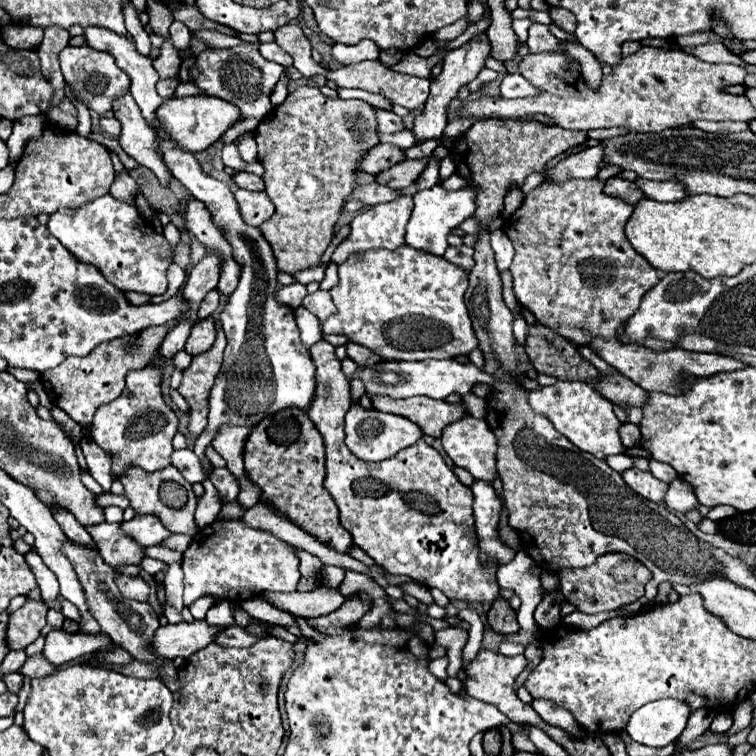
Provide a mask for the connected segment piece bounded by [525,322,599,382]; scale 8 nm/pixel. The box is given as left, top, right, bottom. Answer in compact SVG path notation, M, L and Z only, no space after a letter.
M535 322L527 328L525 352L531 364L541 374L555 376L557 380L585 380L593 382L599 378L597 368L587 362L577 348L555 330Z

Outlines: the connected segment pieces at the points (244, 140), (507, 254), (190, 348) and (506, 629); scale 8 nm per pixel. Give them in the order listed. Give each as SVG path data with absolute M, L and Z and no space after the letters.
M243 132L237 136L237 148L245 162L253 162L253 160L257 160L257 144L255 144L255 138L247 136L247 134L251 134L251 132Z
M501 228L491 232L491 246L493 246L493 252L495 252L499 272L507 270L511 266L513 256L515 256L515 248L513 248L513 242L509 240L509 236Z
M203 318L203 320L199 320L191 328L191 334L187 338L185 350L191 356L195 356L195 354L201 354L207 348L211 348L213 342L215 342L215 324L213 324L213 318Z
M499 598L495 602L495 606L491 606L487 620L489 620L489 626L499 634L517 632L517 628L519 628L519 624L515 620L515 610L509 606L509 602L505 598Z

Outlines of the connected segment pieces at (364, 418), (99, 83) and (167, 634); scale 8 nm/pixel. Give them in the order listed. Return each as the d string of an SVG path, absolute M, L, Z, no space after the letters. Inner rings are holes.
M353 404L351 410L345 416L345 444L347 448L363 460L387 460L393 458L395 454L399 454L403 448L413 446L417 440L423 438L421 428L407 420L405 416L395 416L395 414L387 414L387 412L379 412L379 410L365 410L359 404Z
M67 46L59 52L59 62L61 62L61 72L65 76L65 82L69 84L71 92L79 102L83 102L89 110L97 114L105 114L111 110L111 102L119 98L123 92L129 88L129 78L127 74L115 64L115 58L107 52L93 50L89 46Z
M195 620L191 624L179 622L179 624L159 626L155 632L155 638L151 642L151 650L169 660L173 660L177 656L187 658L193 652L211 644L219 630L221 628L209 628L209 624L205 624L205 620Z

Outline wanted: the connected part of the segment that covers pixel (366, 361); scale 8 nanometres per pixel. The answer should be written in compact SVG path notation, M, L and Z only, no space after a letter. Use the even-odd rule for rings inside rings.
M347 342L347 356L357 362L359 366L371 366L379 362L379 356L375 356L373 352L369 352L367 348L355 344L355 342Z

